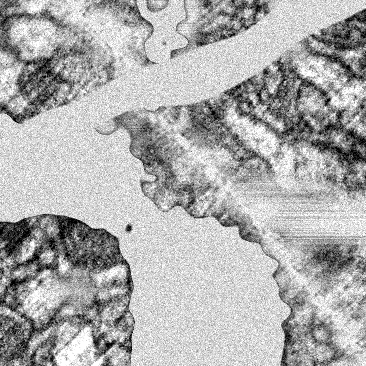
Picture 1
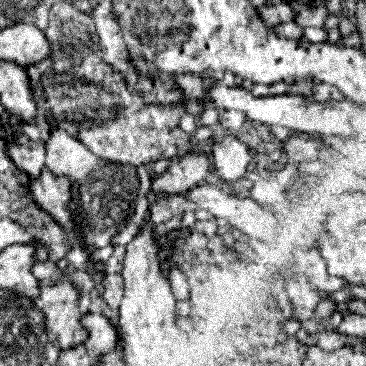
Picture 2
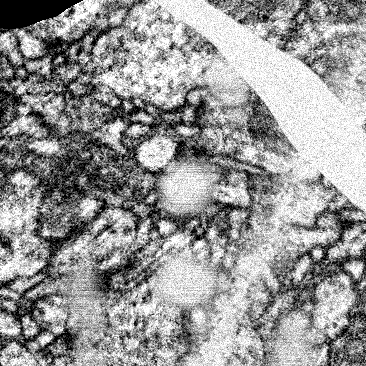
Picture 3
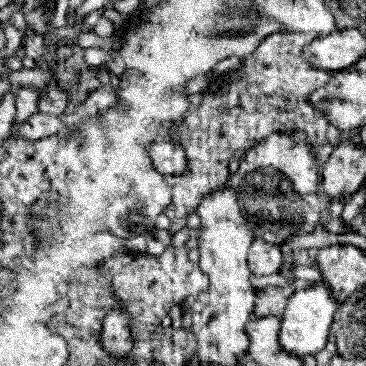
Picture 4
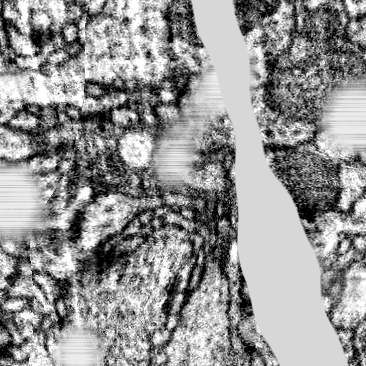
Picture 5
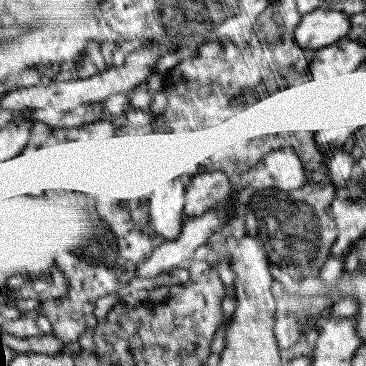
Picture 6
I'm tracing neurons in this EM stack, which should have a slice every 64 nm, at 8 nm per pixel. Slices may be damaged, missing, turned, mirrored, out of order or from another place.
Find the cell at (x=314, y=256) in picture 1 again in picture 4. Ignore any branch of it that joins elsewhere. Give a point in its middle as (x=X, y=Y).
(x=53, y=213)

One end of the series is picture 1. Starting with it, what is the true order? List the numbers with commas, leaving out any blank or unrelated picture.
1, 4, 6, 2, 5, 3

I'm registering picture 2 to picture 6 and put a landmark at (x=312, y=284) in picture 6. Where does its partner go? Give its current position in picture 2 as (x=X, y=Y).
(x=85, y=250)

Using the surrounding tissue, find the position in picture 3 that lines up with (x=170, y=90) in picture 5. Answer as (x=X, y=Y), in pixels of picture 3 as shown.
(x=186, y=103)

